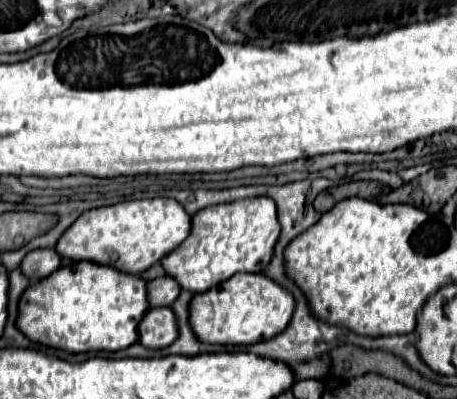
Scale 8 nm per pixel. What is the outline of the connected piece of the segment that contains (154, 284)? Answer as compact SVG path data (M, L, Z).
M161 276L149 282L149 300L151 308L155 306L171 306L179 296L181 288L171 276Z

